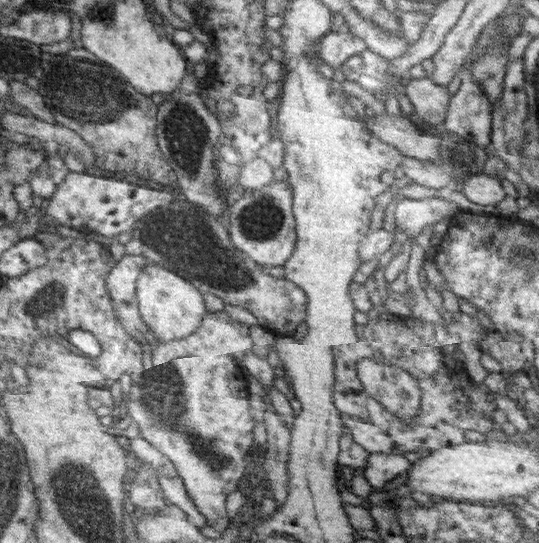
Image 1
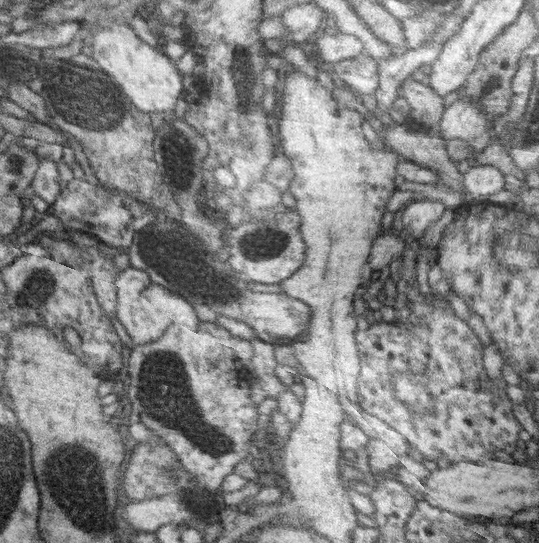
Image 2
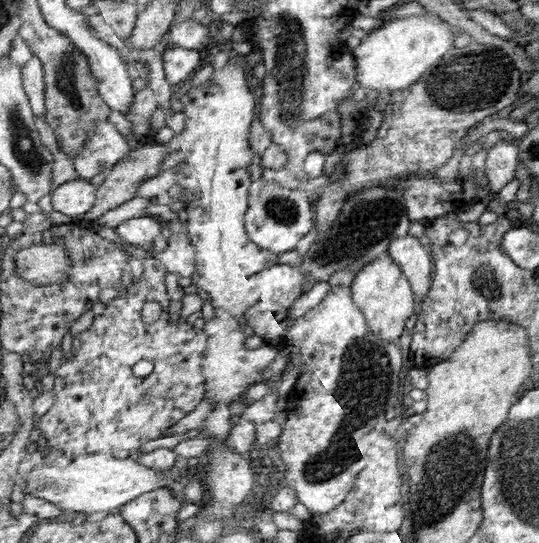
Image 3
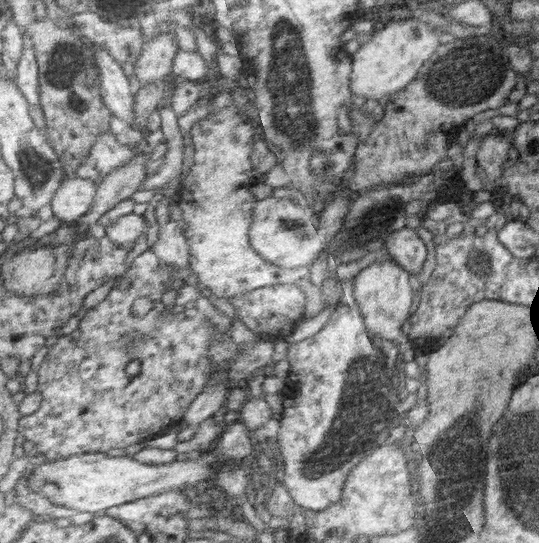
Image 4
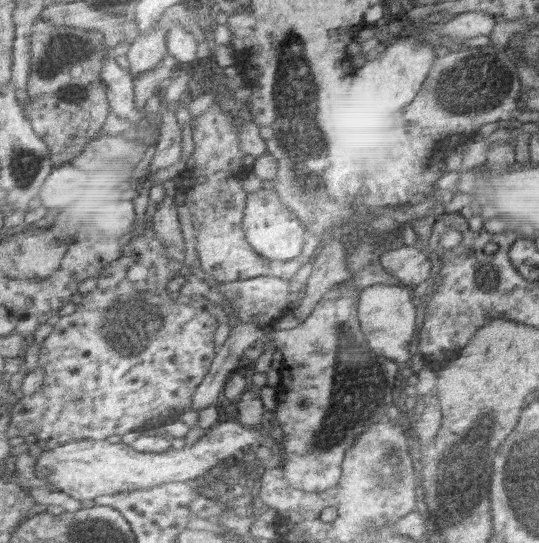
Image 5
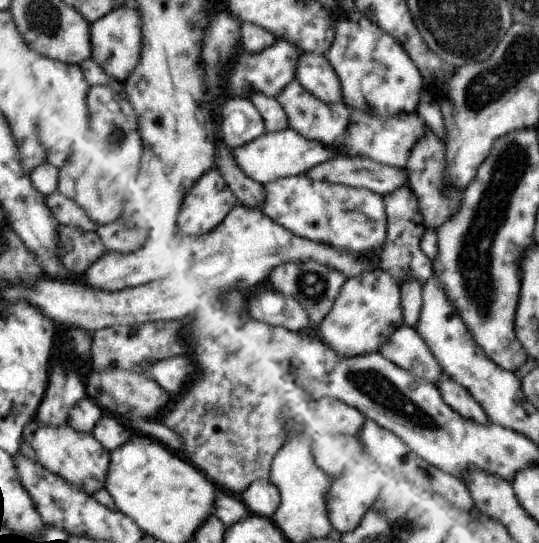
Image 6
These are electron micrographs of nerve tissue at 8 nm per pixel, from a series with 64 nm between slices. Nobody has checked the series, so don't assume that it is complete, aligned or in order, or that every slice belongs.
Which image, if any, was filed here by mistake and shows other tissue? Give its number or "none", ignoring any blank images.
6

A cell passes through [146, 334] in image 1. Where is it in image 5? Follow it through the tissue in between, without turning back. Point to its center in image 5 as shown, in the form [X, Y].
[411, 265]

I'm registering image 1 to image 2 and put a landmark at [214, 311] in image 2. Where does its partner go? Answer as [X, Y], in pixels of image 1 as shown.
[219, 294]

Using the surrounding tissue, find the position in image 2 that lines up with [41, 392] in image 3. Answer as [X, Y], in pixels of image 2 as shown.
[523, 399]

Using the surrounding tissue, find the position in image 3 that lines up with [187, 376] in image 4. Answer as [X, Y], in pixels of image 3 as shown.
[191, 381]

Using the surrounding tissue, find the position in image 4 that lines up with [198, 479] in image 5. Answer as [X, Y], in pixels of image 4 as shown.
[206, 487]

